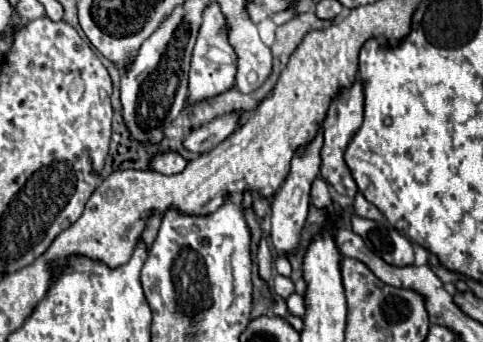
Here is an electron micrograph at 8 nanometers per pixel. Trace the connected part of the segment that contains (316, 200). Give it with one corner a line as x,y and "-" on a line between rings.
317,177
317,179
313,181
313,185
311,185
311,203
313,203
315,207
329,207
329,205
331,205
329,187
327,187
327,183
325,183
321,177

